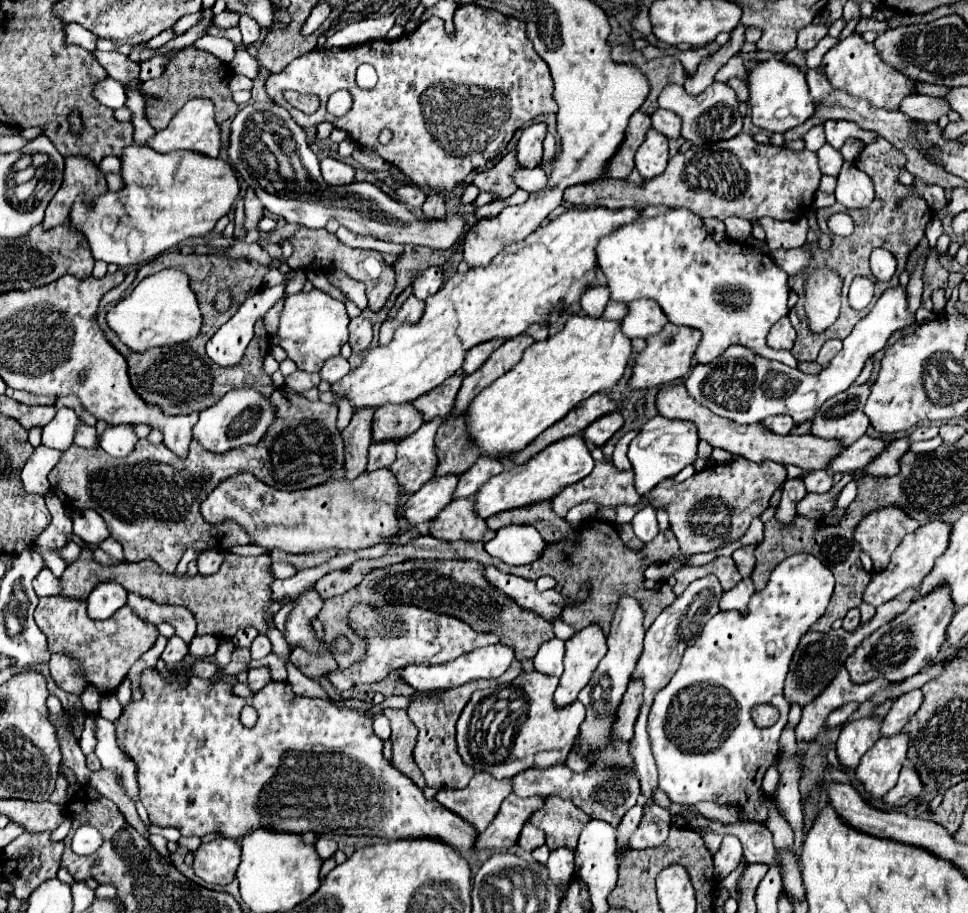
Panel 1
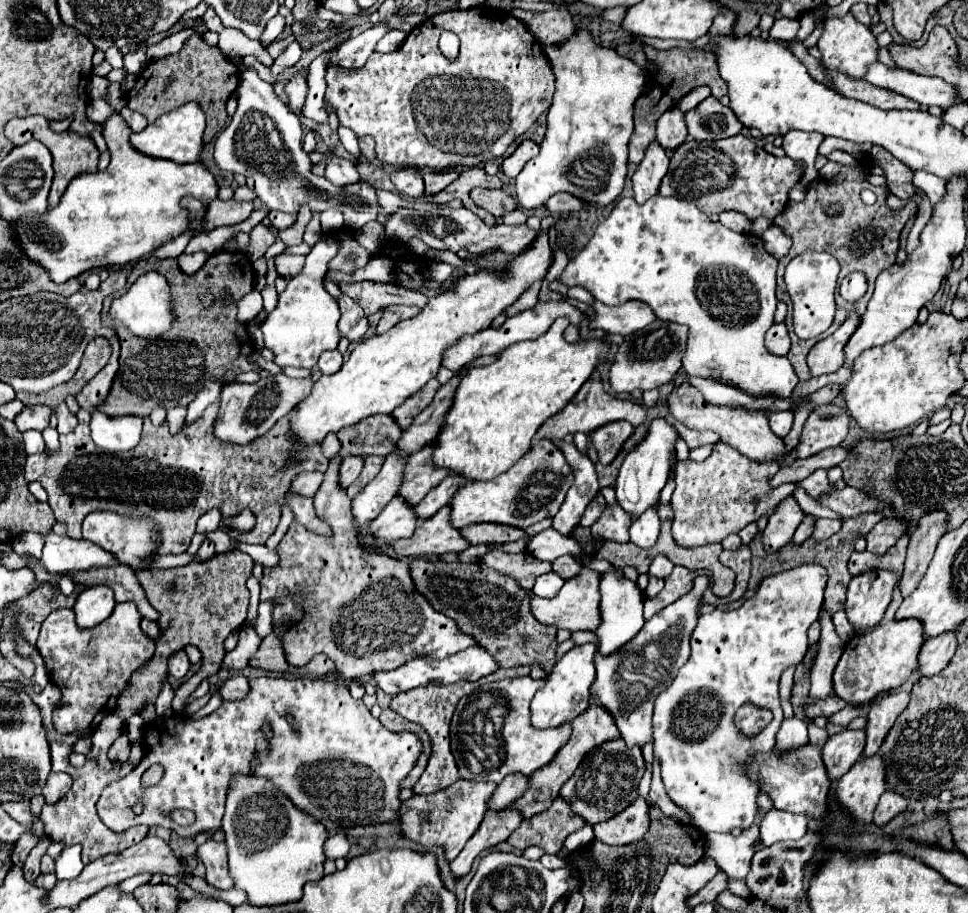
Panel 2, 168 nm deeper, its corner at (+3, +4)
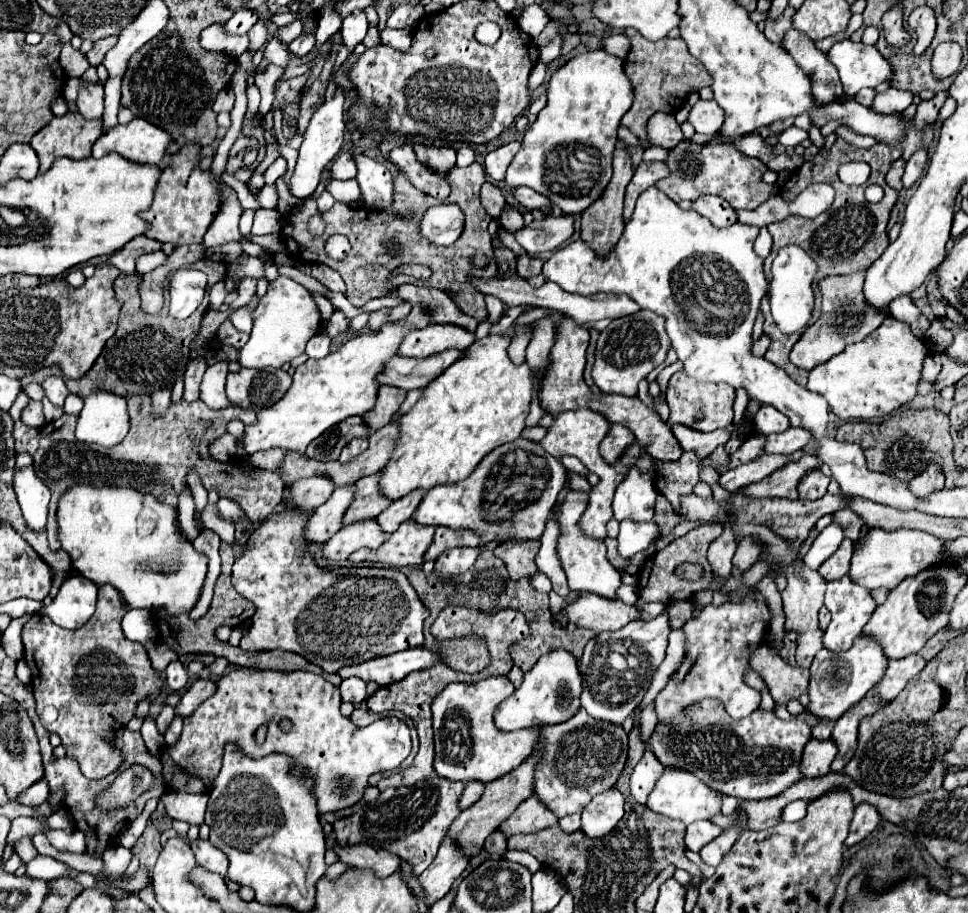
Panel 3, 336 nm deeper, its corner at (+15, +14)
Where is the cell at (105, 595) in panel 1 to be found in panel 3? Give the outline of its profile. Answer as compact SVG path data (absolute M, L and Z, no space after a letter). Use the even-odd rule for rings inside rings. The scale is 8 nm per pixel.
M69 576L55 600L45 606L43 614L49 616L57 626L75 630L81 628L95 612L97 586L83 576Z

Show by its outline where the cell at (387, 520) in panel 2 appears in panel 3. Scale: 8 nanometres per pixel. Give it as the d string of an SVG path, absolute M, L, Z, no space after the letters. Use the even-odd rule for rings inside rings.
M375 520L357 522L341 528L331 540L323 546L323 558L329 560L329 566L335 566L341 560L347 560L359 548L379 548L385 542L383 534Z

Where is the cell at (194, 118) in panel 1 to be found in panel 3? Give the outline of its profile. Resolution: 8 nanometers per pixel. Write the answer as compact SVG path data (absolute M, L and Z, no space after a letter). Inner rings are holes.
M135 118L129 124L117 124L109 132L105 132L93 144L93 158L101 158L109 152L121 154L125 160L137 164L159 164L163 160L165 148L171 142L171 136L149 124L143 118Z

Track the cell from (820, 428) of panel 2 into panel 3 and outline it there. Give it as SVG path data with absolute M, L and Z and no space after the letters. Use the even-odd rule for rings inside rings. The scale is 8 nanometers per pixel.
M789 428L781 434L767 434L765 436L765 454L793 454L801 450L811 440L811 432L803 428Z

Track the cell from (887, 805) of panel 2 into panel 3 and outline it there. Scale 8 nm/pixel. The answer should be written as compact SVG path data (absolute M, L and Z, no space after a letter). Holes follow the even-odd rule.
M869 804L857 806L857 808L855 808L855 816L853 816L853 820L851 820L849 836L847 836L847 840L845 840L845 846L851 848L851 846L859 844L869 832L875 830L875 826L879 824L879 820L881 820L881 816L879 816L879 812L877 812L873 806L869 806Z

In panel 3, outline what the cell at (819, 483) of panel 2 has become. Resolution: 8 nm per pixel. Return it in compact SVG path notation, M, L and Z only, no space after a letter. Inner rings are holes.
M813 470L809 474L805 474L805 478L799 484L799 498L805 500L819 500L821 496L825 496L829 486L829 478L821 472L821 470Z

